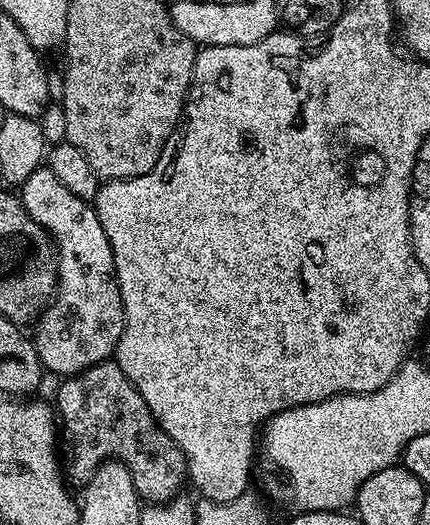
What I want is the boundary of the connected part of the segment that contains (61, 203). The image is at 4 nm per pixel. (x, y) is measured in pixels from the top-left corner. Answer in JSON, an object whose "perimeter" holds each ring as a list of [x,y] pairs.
{"perimeter":[[[45,168],[32,172],[28,180],[20,187],[20,197],[28,216],[49,232],[54,241],[54,249],[58,252],[58,288],[50,303],[42,311],[32,330],[32,341],[38,350],[38,359],[43,367],[57,376],[79,374],[96,364],[107,361],[117,351],[118,341],[124,328],[124,312],[118,282],[114,279],[114,257],[108,236],[104,236],[104,228],[100,228],[100,220],[96,216],[91,203],[80,200],[80,196],[72,196],[56,176]]]}

